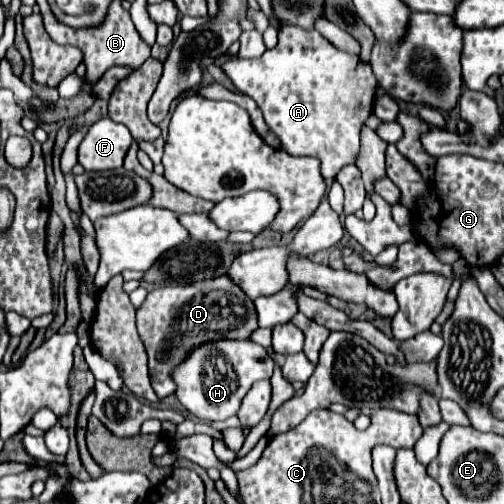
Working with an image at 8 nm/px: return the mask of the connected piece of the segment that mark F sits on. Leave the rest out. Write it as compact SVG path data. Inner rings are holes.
M109 117L99 119L79 145L79 165L85 171L117 169L123 165L131 141L131 133L123 123L115 123Z

